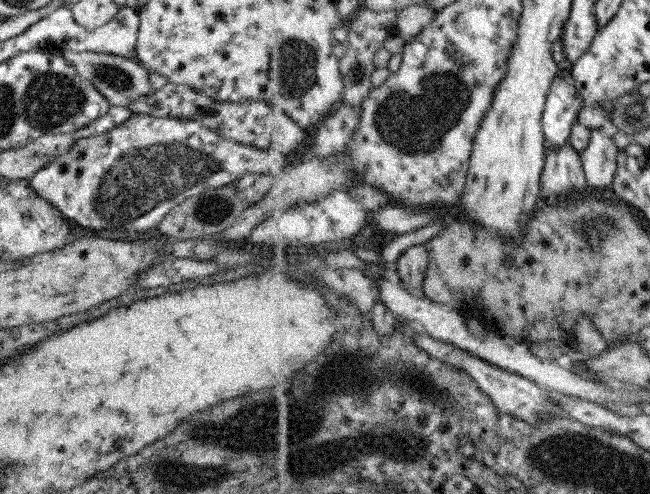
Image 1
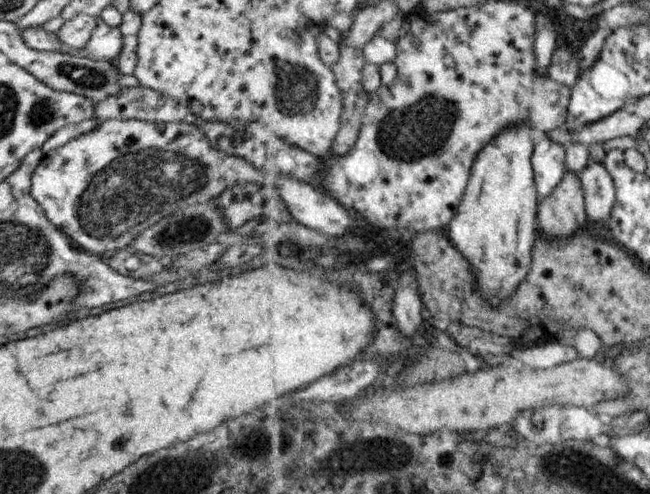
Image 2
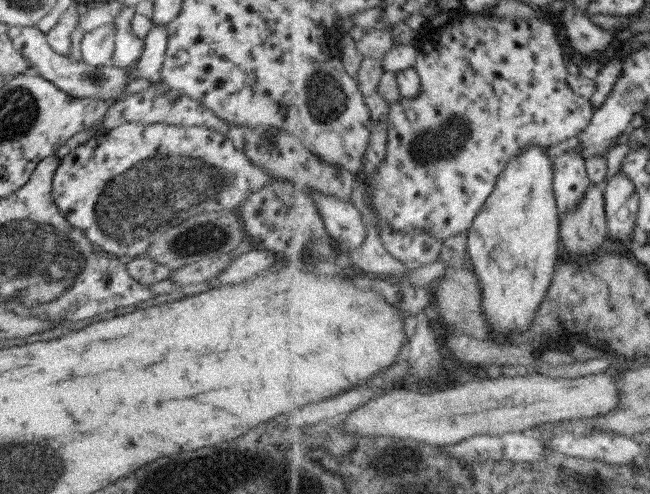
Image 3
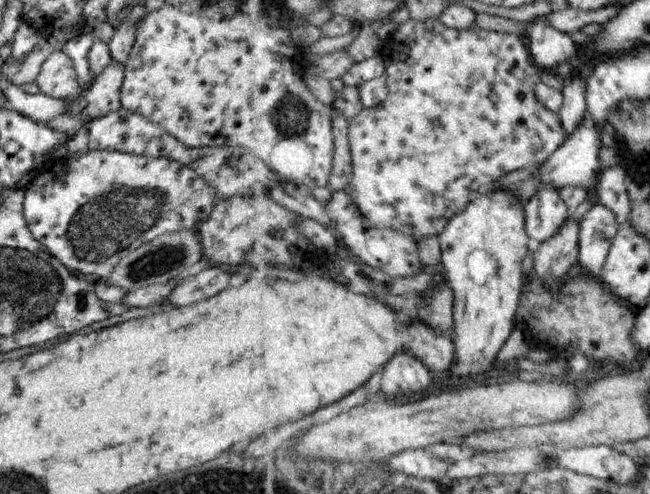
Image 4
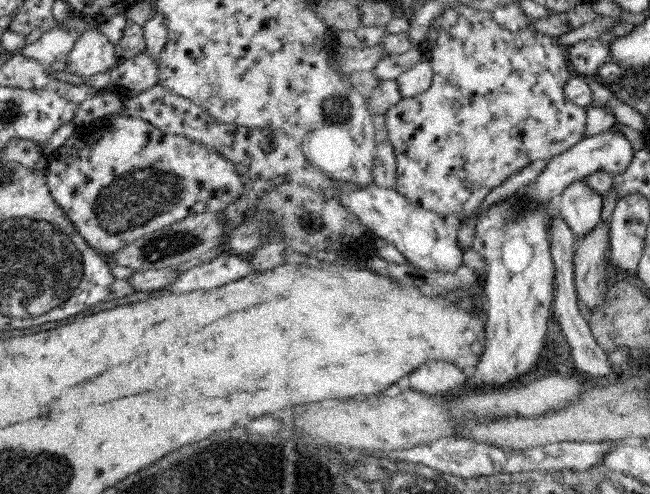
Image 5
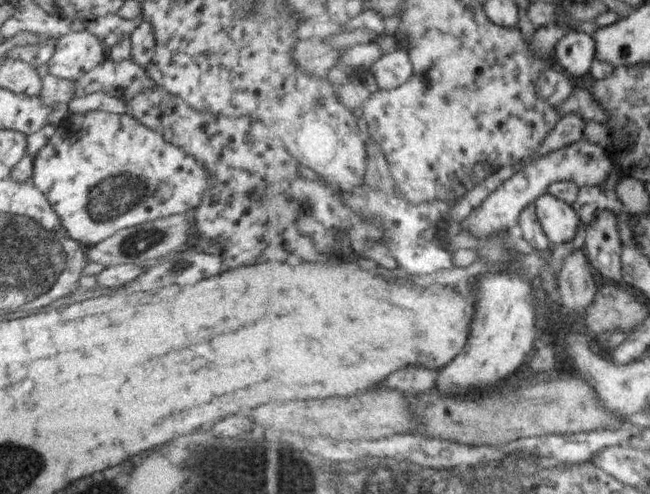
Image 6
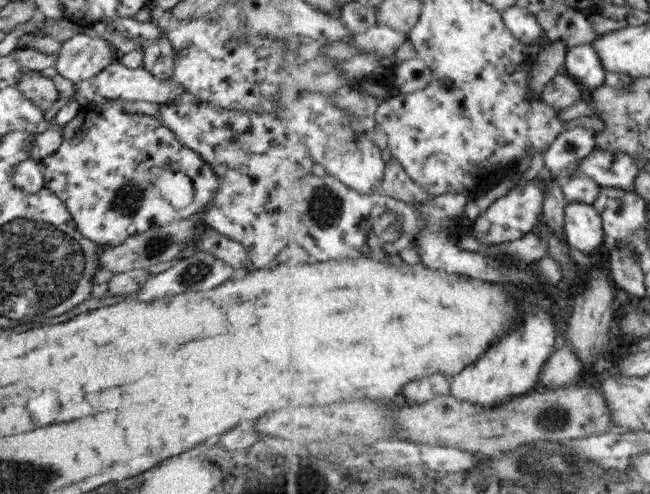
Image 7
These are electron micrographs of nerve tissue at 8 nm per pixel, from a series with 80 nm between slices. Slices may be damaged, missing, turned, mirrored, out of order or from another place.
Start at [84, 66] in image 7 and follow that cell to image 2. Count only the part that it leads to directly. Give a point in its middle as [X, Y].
[74, 34]

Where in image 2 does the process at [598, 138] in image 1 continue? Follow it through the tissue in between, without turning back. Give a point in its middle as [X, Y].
[600, 190]

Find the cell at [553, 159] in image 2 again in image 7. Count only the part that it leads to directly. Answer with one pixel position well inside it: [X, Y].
[584, 230]

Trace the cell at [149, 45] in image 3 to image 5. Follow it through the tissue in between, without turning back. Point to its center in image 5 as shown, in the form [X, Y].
[130, 78]

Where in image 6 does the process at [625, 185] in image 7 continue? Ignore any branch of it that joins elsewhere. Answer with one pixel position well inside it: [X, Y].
[583, 163]

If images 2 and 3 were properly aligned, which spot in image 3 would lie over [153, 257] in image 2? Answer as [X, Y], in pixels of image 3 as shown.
[176, 263]

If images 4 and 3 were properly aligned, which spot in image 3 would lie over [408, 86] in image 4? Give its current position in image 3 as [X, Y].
[440, 74]

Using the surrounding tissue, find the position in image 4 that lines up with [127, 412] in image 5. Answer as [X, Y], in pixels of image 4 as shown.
[103, 436]

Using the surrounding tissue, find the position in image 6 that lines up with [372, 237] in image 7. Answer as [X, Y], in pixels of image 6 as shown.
[357, 239]

